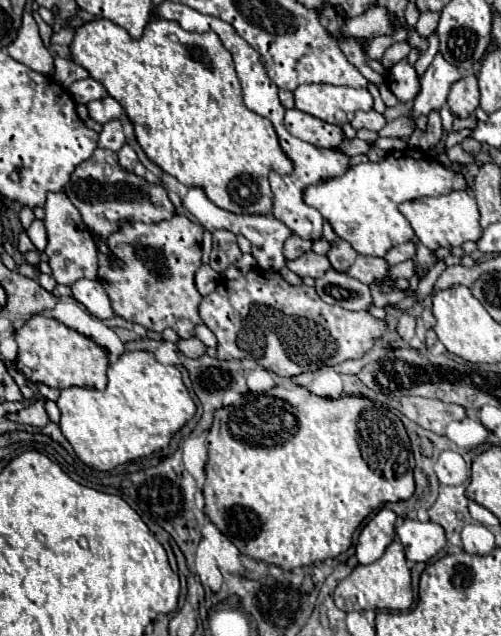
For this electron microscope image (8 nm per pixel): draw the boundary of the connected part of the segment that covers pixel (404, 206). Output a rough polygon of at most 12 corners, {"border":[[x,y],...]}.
{"border":[[465,191],[405,201],[399,211],[429,249],[483,235]]}

